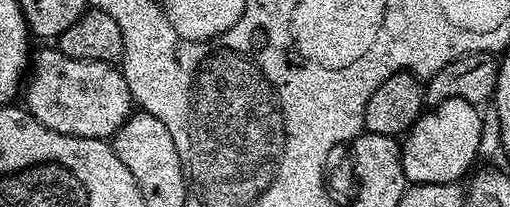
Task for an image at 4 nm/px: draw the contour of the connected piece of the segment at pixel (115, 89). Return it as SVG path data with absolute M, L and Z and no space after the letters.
M56 48L41 50L38 54L36 51L32 55L31 73L23 90L23 98L24 94L24 105L29 114L39 120L39 124L60 134L80 138L112 139L135 110L127 80L116 65L75 60Z

